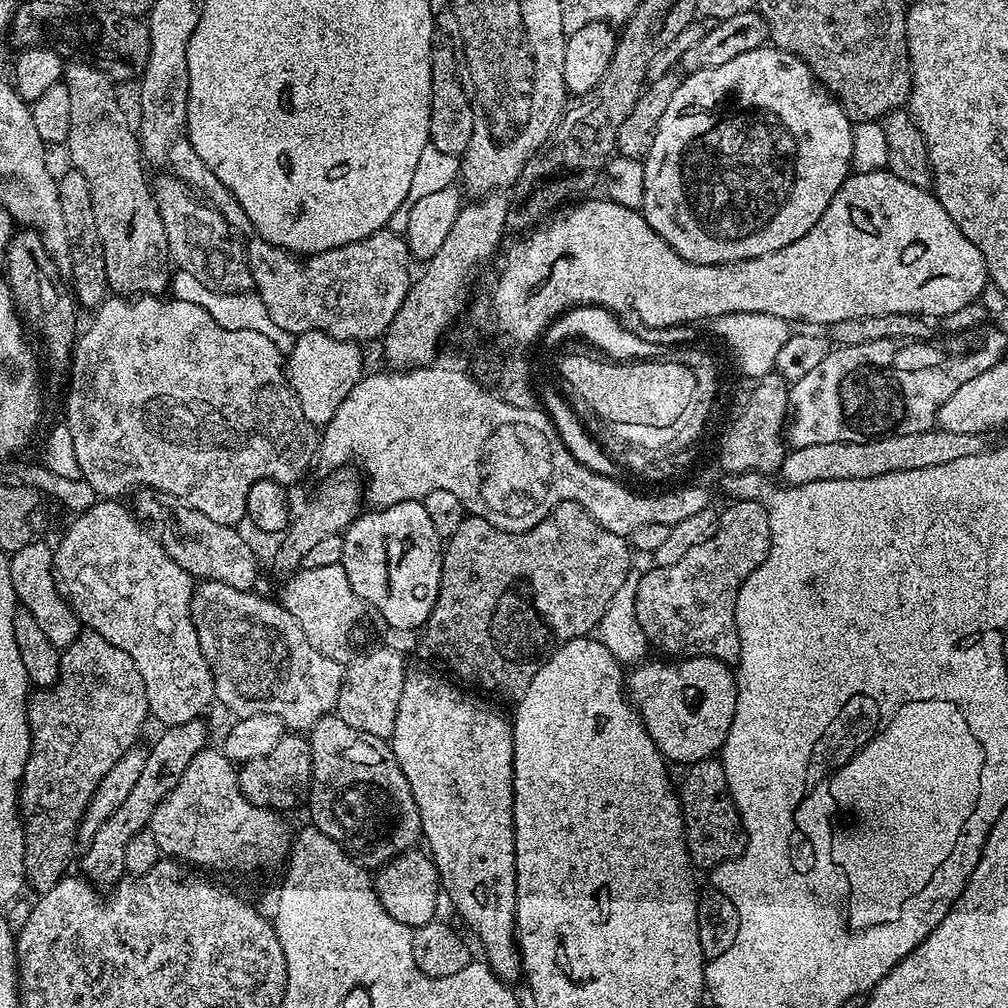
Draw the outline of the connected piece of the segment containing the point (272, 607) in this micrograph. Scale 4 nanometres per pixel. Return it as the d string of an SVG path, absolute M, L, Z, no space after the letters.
M201 579L192 590L192 625L197 628L198 644L201 647L201 653L205 656L209 669L213 676L213 690L215 699L221 705L229 709L233 717L241 718L243 716L254 714L276 714L280 716L285 729L288 730L311 730L323 716L329 715L335 709L338 702L340 687L344 681L345 665L334 662L326 658L326 654L318 654L314 646L306 638L302 626L294 622L294 614L290 614L275 599L263 600L260 596L255 596L255 591L242 591L235 589L234 586L228 586L226 582L214 581L211 579Z

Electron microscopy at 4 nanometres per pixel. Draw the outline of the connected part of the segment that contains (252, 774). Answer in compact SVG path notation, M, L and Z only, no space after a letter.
M285 734L265 757L241 763L238 768L240 788L256 807L271 810L296 808L305 803L312 786L312 745L300 734Z

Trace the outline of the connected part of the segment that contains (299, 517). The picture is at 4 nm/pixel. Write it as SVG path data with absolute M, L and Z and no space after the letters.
M335 469L329 473L303 504L300 512L297 511L291 519L274 556L274 566L281 576L288 576L297 571L303 565L307 551L315 547L319 539L343 533L359 515L362 508L360 502L362 504L364 500L364 486L359 473L356 474L350 469Z

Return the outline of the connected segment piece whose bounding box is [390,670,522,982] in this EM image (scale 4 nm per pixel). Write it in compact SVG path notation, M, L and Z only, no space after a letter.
M405 671L402 698L398 698L398 714L394 718L390 743L398 758L398 766L402 766L402 774L406 774L406 782L410 782L410 794L414 794L414 802L420 815L422 840L423 843L428 843L426 848L430 859L436 864L443 895L448 895L457 914L484 943L483 959L494 975L505 982L516 979L519 981L522 965L520 946L516 942L512 725L509 717L499 716L494 709L487 708L479 695L457 686L451 679L448 680L443 680L432 672Z

